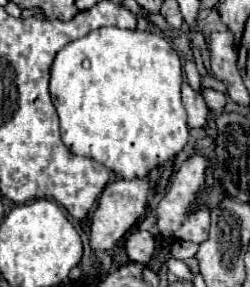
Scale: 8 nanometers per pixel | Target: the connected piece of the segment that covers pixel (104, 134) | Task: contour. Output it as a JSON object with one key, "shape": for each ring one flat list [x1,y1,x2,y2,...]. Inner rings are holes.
{"shape":[[99,27,63,47,51,67,51,97,61,123,63,143,77,155,91,157,123,179,149,175,173,159,189,139,187,113,181,103,183,69,171,41,153,31]]}

